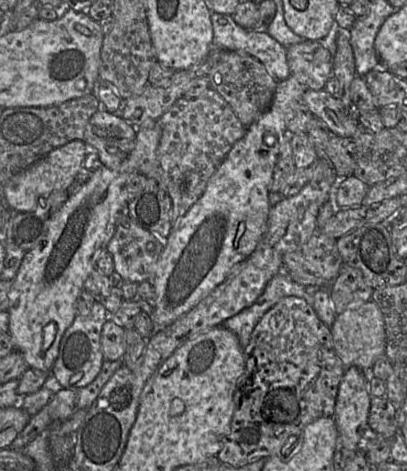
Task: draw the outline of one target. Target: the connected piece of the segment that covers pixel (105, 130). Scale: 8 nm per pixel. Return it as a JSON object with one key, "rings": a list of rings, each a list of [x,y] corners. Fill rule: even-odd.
{"rings":[[[95,112],[85,130],[85,143],[98,150],[100,165],[118,169],[135,147],[136,132],[130,123],[110,112]]]}

